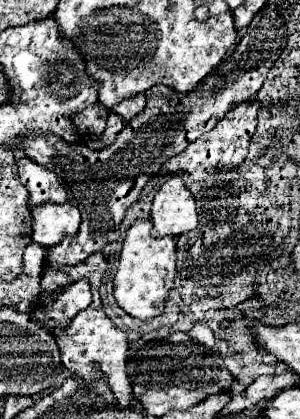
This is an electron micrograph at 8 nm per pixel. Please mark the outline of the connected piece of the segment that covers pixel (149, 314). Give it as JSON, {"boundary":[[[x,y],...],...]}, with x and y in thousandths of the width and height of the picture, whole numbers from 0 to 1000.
{"boundary":[[[460,523],[420,551],[400,632],[380,661],[380,709],[393,728],[453,761],[507,761],[547,742],[547,718],[587,661],[587,575],[580,566],[507,566],[507,527]]]}

